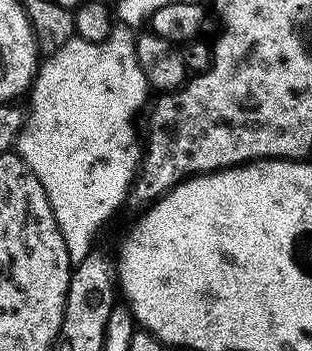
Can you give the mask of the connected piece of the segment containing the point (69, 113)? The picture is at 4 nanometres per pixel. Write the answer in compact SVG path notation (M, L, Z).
M122 25L116 26L111 36L100 43L85 41L78 37L65 41L65 45L61 45L61 49L57 49L57 53L46 56L40 62L35 82L29 92L31 111L29 107L25 115L23 128L19 134L17 154L20 159L25 161L27 168L35 174L37 181L41 181L41 189L45 189L45 197L49 197L49 205L53 209L53 217L57 217L57 229L61 229L61 237L65 237L65 249L69 253L72 264L85 261L87 254L96 246L95 234L114 217L115 210L128 200L131 185L135 181L135 173L139 170L141 162L141 135L140 132L139 135L135 132L135 118L138 117L139 110L141 110L141 115L144 108L148 106L149 95L147 99L147 91L149 92L149 84L145 73L141 69L141 65L137 61L135 41L136 36Z

